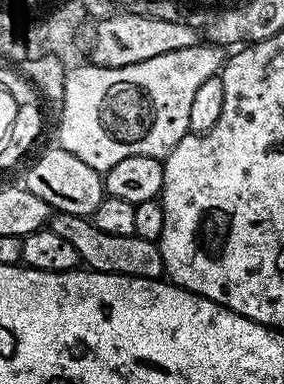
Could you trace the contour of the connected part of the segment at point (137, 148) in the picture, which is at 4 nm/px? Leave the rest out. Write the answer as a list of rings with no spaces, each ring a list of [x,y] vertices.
[[[199,44],[192,48],[180,48],[164,56],[152,56],[152,60],[140,60],[140,64],[128,64],[124,68],[104,68],[85,64],[67,69],[64,94],[60,103],[62,119],[58,122],[58,142],[61,149],[80,156],[88,168],[105,172],[112,164],[120,164],[124,156],[152,156],[165,159],[170,149],[190,129],[188,112],[192,109],[192,100],[196,88],[204,80],[215,77],[224,65],[224,50],[213,44]]]

